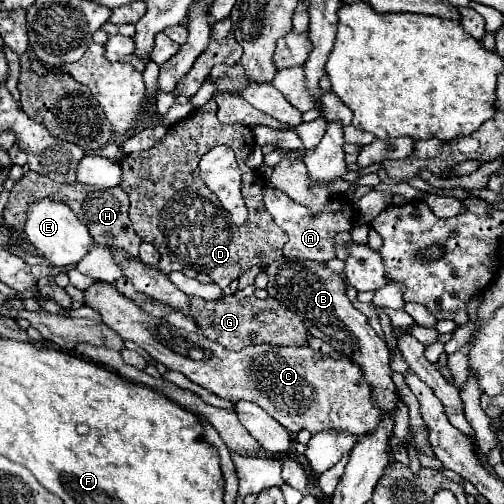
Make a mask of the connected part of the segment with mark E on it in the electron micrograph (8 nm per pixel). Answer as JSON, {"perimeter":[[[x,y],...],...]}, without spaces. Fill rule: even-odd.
{"perimeter":[[[40,199],[30,205],[26,221],[26,237],[56,267],[66,267],[82,261],[82,257],[86,257],[90,247],[96,243],[88,233],[88,227],[80,223],[80,219],[72,213],[72,209],[52,199]]]}

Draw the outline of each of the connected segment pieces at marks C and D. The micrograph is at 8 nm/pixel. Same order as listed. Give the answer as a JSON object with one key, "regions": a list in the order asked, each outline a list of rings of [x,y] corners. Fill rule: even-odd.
{"regions":[[[[96,283],[84,291],[86,305],[96,309],[104,323],[122,339],[130,339],[150,353],[152,359],[166,365],[170,371],[180,371],[192,383],[208,389],[226,401],[258,403],[290,433],[308,429],[310,433],[324,429],[344,429],[354,435],[370,433],[380,413],[370,401],[370,389],[360,367],[348,359],[332,359],[316,355],[310,347],[280,347],[254,345],[242,351],[228,351],[202,333],[190,333],[168,325],[164,319],[154,319],[138,305],[124,299],[112,283]]],[[[208,101],[206,105],[194,109],[186,119],[168,127],[166,137],[160,143],[156,143],[148,153],[128,153],[120,159],[120,187],[130,199],[128,217],[140,239],[152,243],[160,251],[162,257],[158,265],[162,269],[194,269],[198,273],[210,275],[210,279],[218,287],[226,289],[250,267],[266,267],[270,265],[270,261],[282,257],[282,247],[286,245],[288,237],[278,225],[270,223],[270,215],[264,207],[262,193],[268,181],[258,169],[250,169],[246,165],[246,159],[252,153],[252,149],[252,129],[240,123],[220,123],[216,117],[216,103]],[[220,143],[226,143],[234,149],[242,169],[242,189],[248,205],[246,227],[228,225],[228,213],[220,209],[220,201],[198,175],[198,163],[202,155]]]]}

